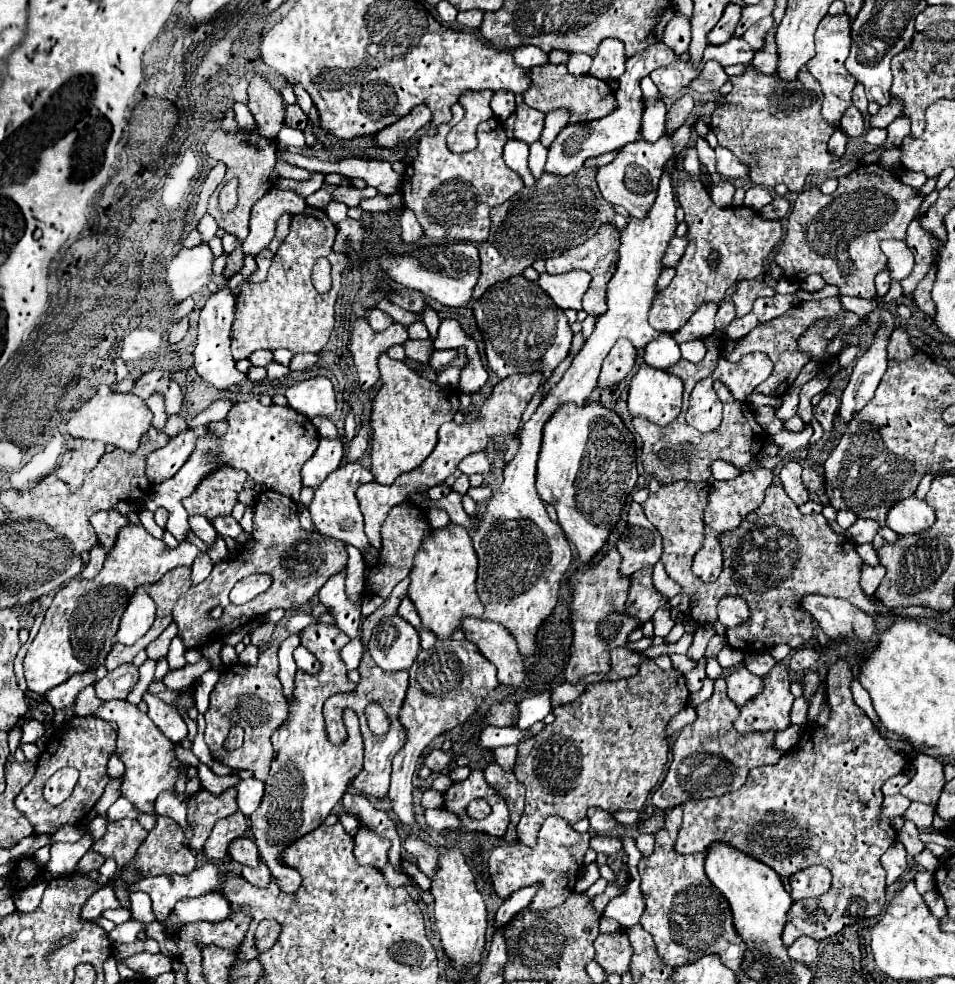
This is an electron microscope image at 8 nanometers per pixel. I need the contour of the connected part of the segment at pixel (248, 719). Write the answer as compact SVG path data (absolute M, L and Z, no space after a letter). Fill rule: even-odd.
M268 645L254 667L236 663L232 667L222 669L222 677L210 693L210 709L206 711L206 743L210 751L232 769L250 769L256 779L266 781L270 777L270 763L274 759L272 749L272 733L280 729L284 717L288 717L288 701L282 695L282 685L278 681L278 647ZM230 723L238 723L244 727L244 745L232 753L224 753L222 743L228 735Z

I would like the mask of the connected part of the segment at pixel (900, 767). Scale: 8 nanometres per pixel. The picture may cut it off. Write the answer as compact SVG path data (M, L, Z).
M838 659L834 665L830 665L828 669L828 703L832 707L832 715L830 715L830 721L824 725L824 727L814 727L814 725L808 725L802 733L802 739L798 741L798 745L794 749L790 749L784 759L778 763L778 765L768 765L768 767L756 767L748 773L748 781L746 785L740 787L740 791L732 793L732 795L722 795L722 797L712 797L712 799L700 799L700 801L688 801L684 805L684 821L682 821L682 827L680 827L680 833L678 833L678 839L676 839L676 853L680 855L688 855L688 853L706 853L706 849L714 843L714 841L726 841L730 845L734 845L736 849L744 851L744 853L750 853L752 857L760 859L762 863L770 865L781 877L790 877L797 871L809 867L812 864L818 863L818 865L826 865L834 879L832 879L832 885L834 885L834 903L824 903L820 905L820 901L816 899L802 899L802 901L796 901L790 911L788 911L788 923L784 927L784 933L782 933L782 941L784 941L784 947L790 947L792 943L790 941L796 941L794 937L802 937L802 935L808 935L816 941L822 941L830 935L836 935L840 933L844 927L848 925L854 925L856 921L864 919L864 917L876 917L882 913L884 909L884 901L886 901L886 871L880 863L880 857L882 853L896 841L896 831L892 829L890 821L882 815L880 811L880 805L882 805L882 785L892 777L892 775L898 775L902 773L906 767L908 767L908 759L902 755L902 753L894 753L886 741L878 735L878 731L874 729L872 721L868 719L868 715L854 703L854 697L852 697L852 691L850 691L850 683L854 681L854 675L852 675L852 669L848 665L846 659Z

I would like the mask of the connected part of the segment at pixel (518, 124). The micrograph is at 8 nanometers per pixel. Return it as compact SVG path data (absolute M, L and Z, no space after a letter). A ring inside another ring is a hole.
M524 103L516 107L514 139L532 145L534 141L540 139L542 127L544 127L544 113L540 113L540 111L524 105Z

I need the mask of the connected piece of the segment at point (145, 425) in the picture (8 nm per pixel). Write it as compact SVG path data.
M112 393L112 395L94 395L90 397L66 423L70 435L80 439L100 439L110 443L126 453L134 453L140 447L142 435L152 425L152 413L144 399L134 393Z

